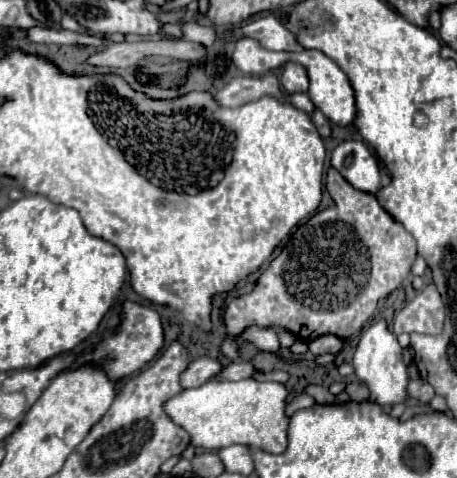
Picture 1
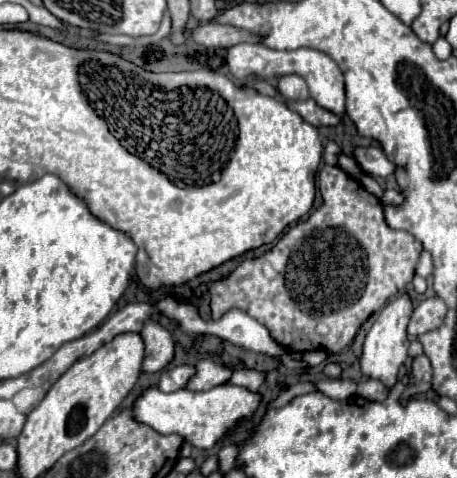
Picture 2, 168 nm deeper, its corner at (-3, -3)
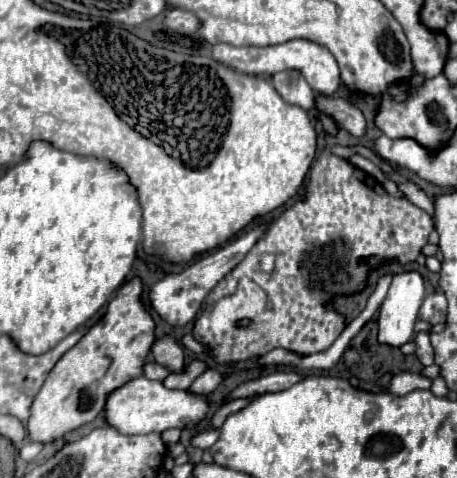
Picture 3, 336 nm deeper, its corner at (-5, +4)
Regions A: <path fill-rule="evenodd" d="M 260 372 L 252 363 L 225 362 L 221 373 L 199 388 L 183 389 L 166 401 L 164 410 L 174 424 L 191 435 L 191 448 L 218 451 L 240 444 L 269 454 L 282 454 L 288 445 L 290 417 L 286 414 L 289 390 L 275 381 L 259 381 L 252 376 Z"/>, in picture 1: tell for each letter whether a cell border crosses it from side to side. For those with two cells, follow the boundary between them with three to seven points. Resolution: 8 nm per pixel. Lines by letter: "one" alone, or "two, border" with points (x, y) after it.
A: two, border (252, 377), (244, 377), (237, 380), (219, 380), (215, 378)

